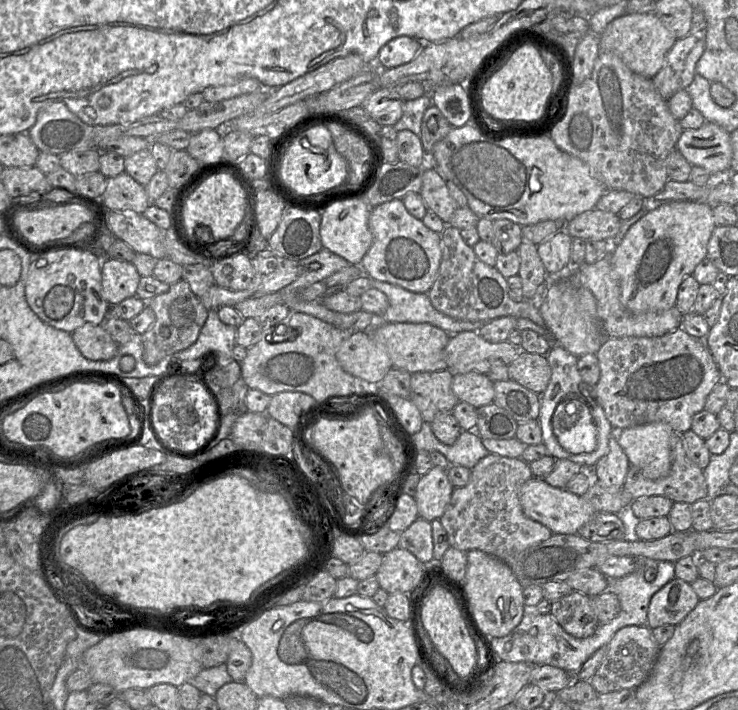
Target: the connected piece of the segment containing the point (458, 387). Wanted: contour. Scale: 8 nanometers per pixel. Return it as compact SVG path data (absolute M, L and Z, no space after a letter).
M483 373L454 374L452 390L459 401L467 402L475 408L494 401L494 382Z

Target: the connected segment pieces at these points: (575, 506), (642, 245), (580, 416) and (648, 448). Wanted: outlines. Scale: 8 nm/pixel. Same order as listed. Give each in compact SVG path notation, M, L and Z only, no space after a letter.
M532 477L520 488L519 501L524 514L546 526L553 534L577 534L595 515L582 497L547 484L543 478Z
M667 201L661 203L658 207L647 212L636 223L634 223L624 239L618 246L611 247L611 254L609 255L610 263L614 273L617 276L617 281L620 286L620 300L622 305L633 313L643 313L648 311L662 311L668 310L676 305L678 288L686 276L692 275L696 266L706 258L707 245L712 231L716 227L713 217L713 207L704 201Z
M564 400L553 413L553 433L566 451L590 452L597 443L597 428L588 406L577 400Z
M652 422L616 430L616 437L631 466L638 467L645 477L656 480L670 473L670 438L674 433L667 423Z

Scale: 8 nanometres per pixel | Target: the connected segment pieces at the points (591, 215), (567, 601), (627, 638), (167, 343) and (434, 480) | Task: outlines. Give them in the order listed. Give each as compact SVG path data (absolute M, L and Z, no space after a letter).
M592 209L577 215L565 225L573 238L611 241L619 232L622 220L618 214Z
M579 591L552 602L551 612L560 626L575 638L586 638L600 626L591 604L591 598Z
M630 625L619 629L607 644L607 651L593 677L587 681L598 694L636 689L648 677L657 659L660 646L648 626Z
M184 279L170 285L167 292L147 301L146 306L155 313L154 324L143 334L143 360L148 365L156 365L164 358L194 344L209 312Z
M434 466L428 473L420 477L415 501L418 509L418 517L429 522L440 519L444 514L454 486L449 480L447 468Z

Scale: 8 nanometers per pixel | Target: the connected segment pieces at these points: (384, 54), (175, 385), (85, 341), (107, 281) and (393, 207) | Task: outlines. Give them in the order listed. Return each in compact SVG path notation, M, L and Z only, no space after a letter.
M399 36L379 51L376 63L381 69L395 68L412 61L424 48L424 42L409 36Z
M174 377L158 390L152 409L154 426L170 447L193 451L204 446L214 436L220 424L220 408L213 391L193 377Z
M85 324L71 335L78 350L89 360L111 360L118 352L119 345L105 330L104 325Z
M113 258L102 259L103 297L111 306L116 306L123 300L136 296L140 278L132 262Z
M402 199L372 207L368 226L373 241L360 263L362 272L370 279L391 283L411 292L427 294L437 277L441 262L440 234L412 216Z

